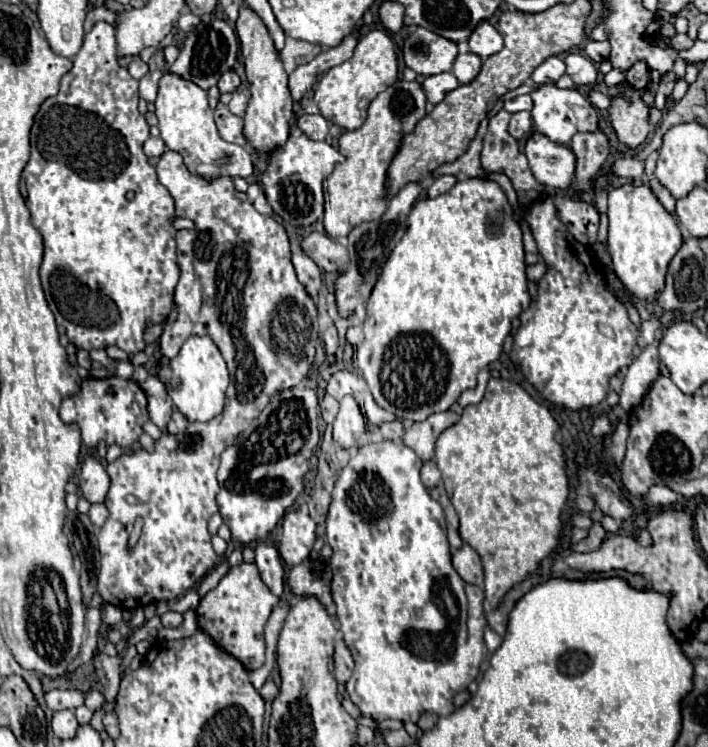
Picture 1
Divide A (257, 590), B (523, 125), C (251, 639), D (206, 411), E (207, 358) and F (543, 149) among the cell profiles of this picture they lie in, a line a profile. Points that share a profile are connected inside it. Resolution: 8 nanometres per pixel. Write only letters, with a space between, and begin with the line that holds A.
A C
B
D E
F

